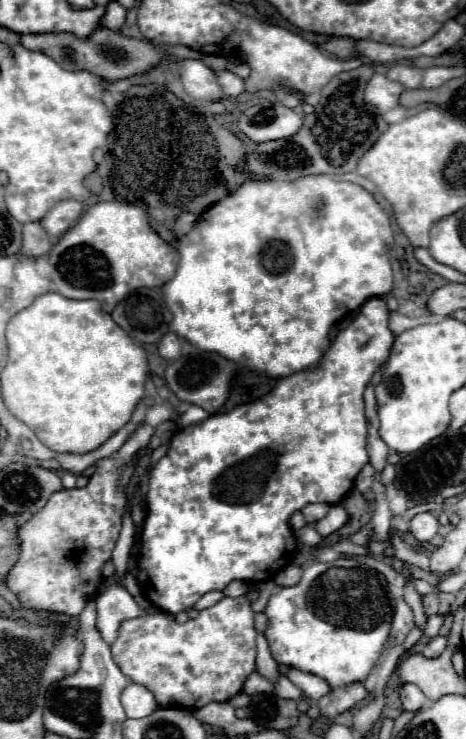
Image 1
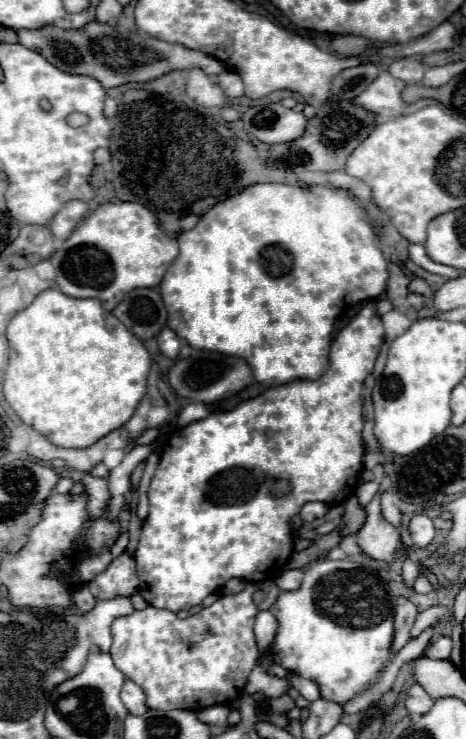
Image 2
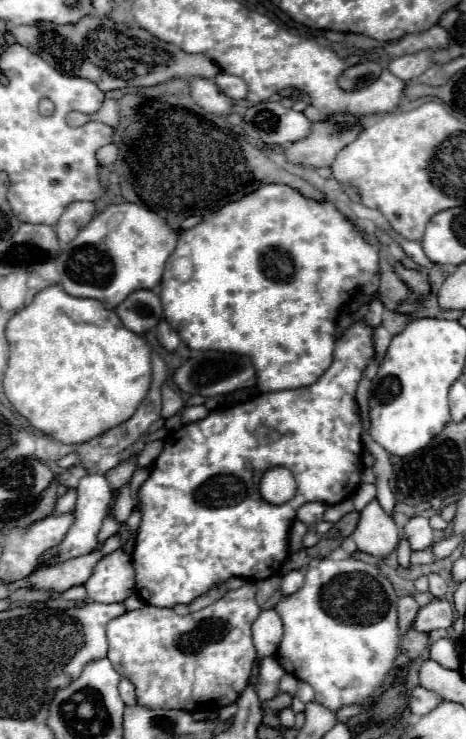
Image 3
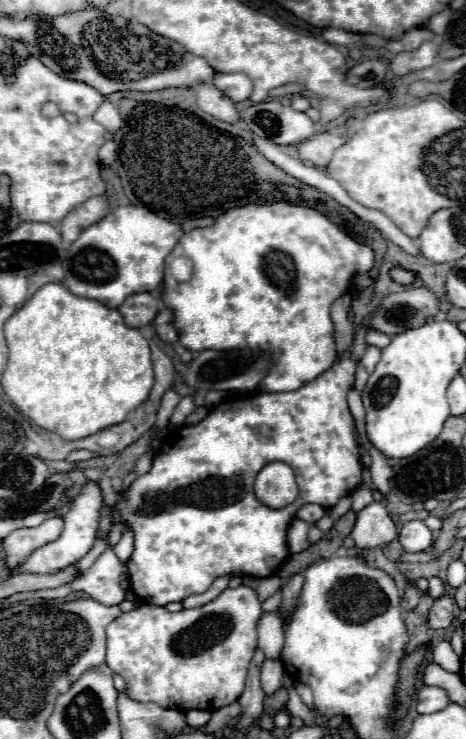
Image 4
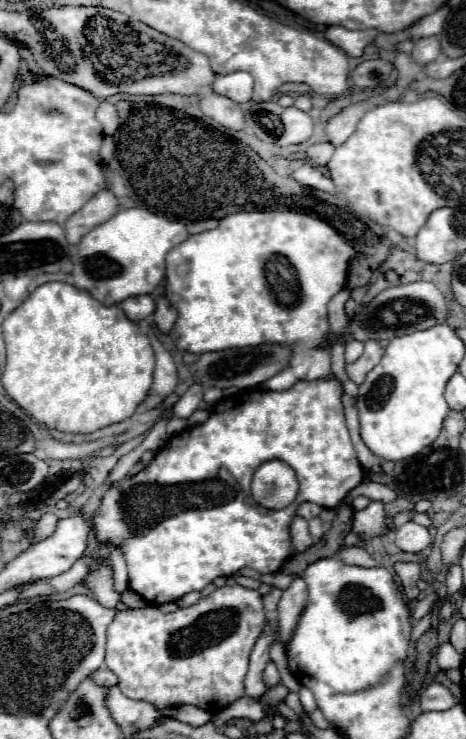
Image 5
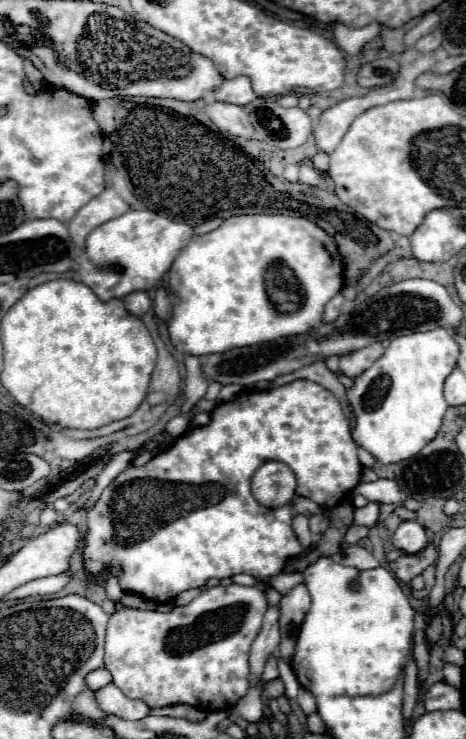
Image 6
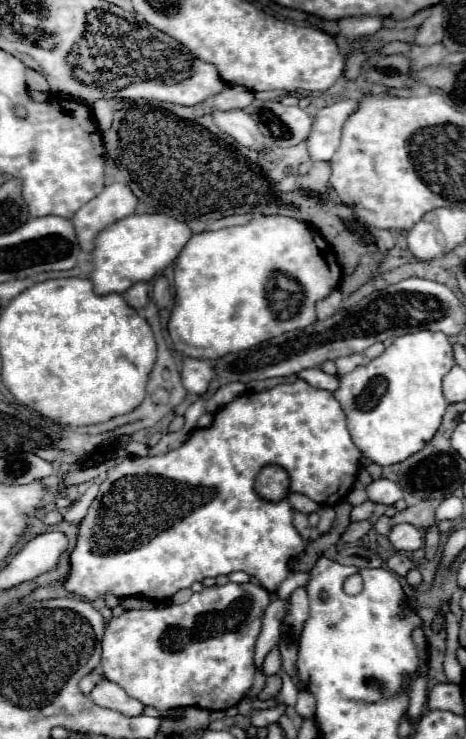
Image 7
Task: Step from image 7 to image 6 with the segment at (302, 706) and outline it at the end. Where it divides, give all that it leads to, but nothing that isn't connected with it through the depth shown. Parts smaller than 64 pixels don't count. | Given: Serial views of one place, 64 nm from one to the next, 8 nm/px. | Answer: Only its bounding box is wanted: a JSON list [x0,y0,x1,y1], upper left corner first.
[298,688,316,714]

